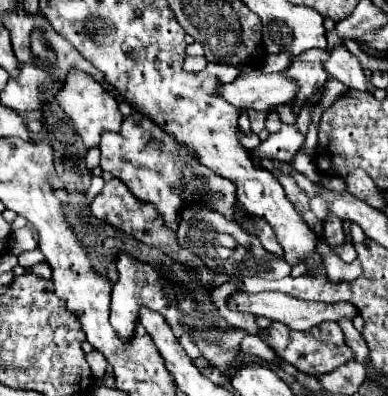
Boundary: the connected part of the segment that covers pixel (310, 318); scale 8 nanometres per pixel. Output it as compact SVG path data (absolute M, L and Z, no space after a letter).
M239 293L239 305L233 309L237 311L243 311L243 313L251 313L251 315L263 315L263 317L269 317L271 321L279 321L279 323L285 323L287 327L291 329L297 329L297 331L307 331L323 321L339 321L339 319L353 319L357 315L355 307L351 303L313 303L313 301L301 301L301 299L295 299L291 295L285 295L285 293Z

